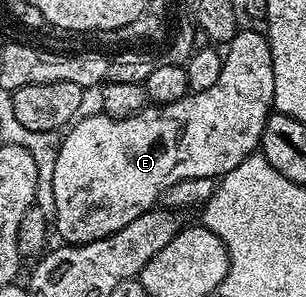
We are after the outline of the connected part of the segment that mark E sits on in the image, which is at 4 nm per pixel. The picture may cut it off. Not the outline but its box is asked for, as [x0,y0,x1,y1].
[52,27,274,245]

